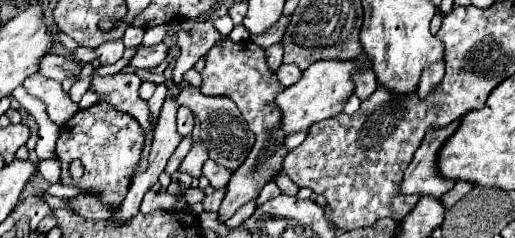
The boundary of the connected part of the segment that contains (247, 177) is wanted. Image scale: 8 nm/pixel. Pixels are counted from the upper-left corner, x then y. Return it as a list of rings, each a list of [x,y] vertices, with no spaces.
[[[223,37],[213,49],[209,49],[205,59],[207,63],[205,63],[205,69],[201,71],[201,79],[203,79],[201,93],[231,97],[237,103],[239,111],[243,113],[249,129],[255,133],[255,145],[247,155],[247,159],[243,161],[243,165],[237,171],[233,171],[233,177],[227,185],[227,193],[217,211],[219,221],[227,221],[243,203],[257,197],[263,185],[269,179],[273,179],[273,175],[281,169],[287,149],[283,147],[285,135],[281,133],[281,127],[279,127],[281,113],[275,105],[275,97],[285,87],[277,81],[275,73],[269,73],[269,65],[265,61],[263,49],[249,39],[235,43],[229,37]]]

